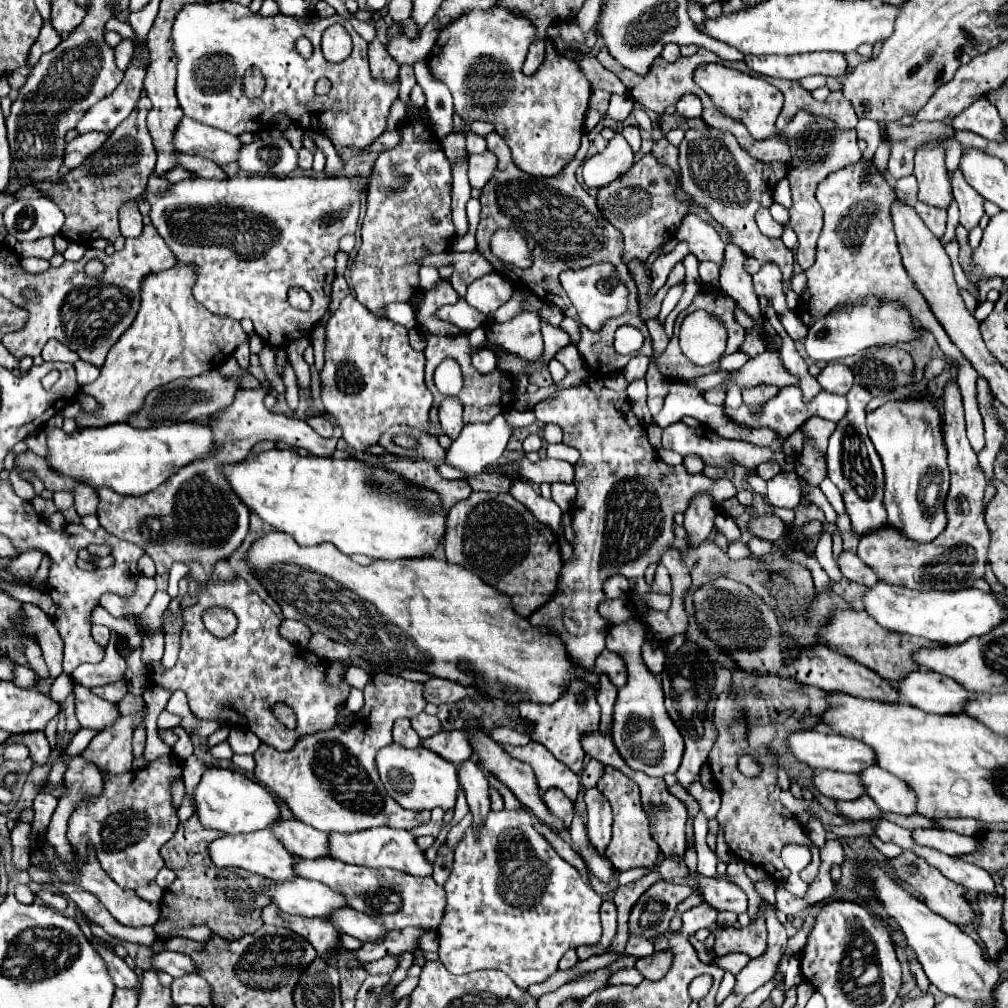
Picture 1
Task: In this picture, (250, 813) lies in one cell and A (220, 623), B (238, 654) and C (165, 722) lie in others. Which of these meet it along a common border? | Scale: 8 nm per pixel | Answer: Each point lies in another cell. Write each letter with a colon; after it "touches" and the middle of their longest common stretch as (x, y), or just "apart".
A: apart
B: apart
C: apart

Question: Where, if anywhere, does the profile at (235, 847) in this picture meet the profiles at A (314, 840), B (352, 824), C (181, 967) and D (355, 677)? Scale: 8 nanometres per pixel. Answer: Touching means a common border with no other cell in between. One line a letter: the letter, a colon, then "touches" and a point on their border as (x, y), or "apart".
A: touches (283, 843)
B: apart
C: apart
D: apart

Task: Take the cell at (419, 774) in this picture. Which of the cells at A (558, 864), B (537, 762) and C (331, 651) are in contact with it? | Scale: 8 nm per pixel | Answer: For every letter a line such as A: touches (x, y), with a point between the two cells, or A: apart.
A: apart
B: apart
C: apart

